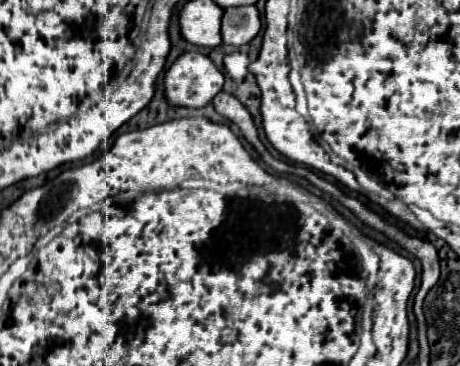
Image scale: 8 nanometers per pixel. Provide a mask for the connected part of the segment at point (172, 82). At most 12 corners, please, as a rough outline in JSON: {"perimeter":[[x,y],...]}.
{"perimeter":[[200,52],[182,54],[164,76],[174,106],[202,108],[224,74]]}

